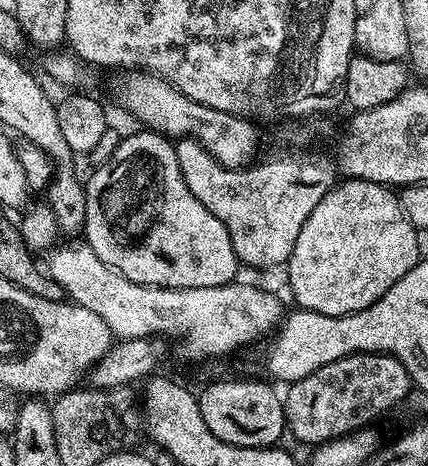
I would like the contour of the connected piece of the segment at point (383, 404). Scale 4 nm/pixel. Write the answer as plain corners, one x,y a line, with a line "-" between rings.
352,354
331,364
323,364
323,368
303,376
303,380
288,383
286,390
289,391
284,391
283,394
285,425
294,439
305,442
310,448
316,448
322,442
330,442
332,438
342,438
345,434
352,434
354,430
373,424
380,414
387,413
396,402
404,403
410,389
409,370
393,355

